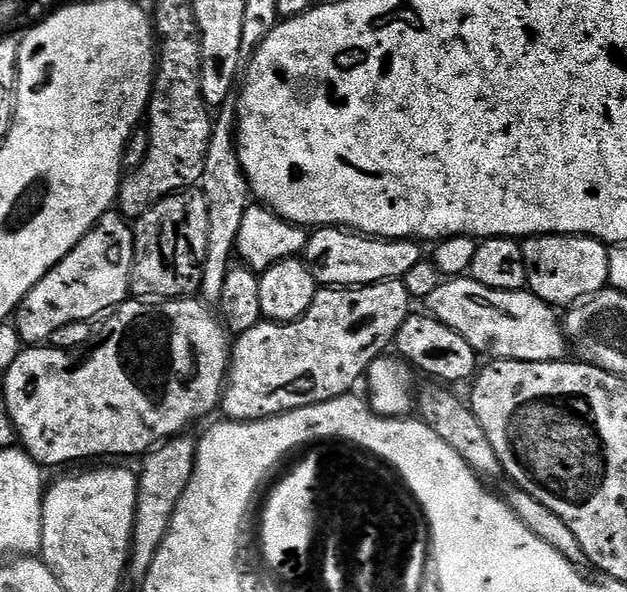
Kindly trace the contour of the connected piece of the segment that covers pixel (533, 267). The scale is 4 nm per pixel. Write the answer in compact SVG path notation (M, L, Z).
M537 234L534 238L523 239L524 259L526 260L527 289L553 308L571 308L609 285L610 256L609 247L596 238L587 238L581 234Z

